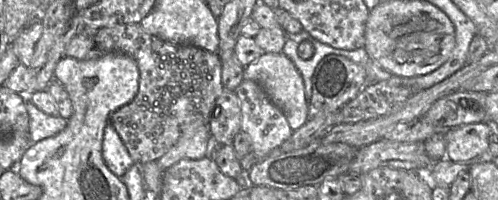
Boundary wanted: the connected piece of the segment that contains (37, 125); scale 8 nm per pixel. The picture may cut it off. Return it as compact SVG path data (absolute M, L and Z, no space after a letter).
M31 93L24 94L29 115L29 137L32 143L52 137L61 132L68 123L62 116L51 116L39 110L29 99Z

